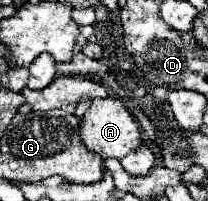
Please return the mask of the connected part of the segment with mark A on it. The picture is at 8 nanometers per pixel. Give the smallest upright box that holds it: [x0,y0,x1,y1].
[80,97,144,159]

